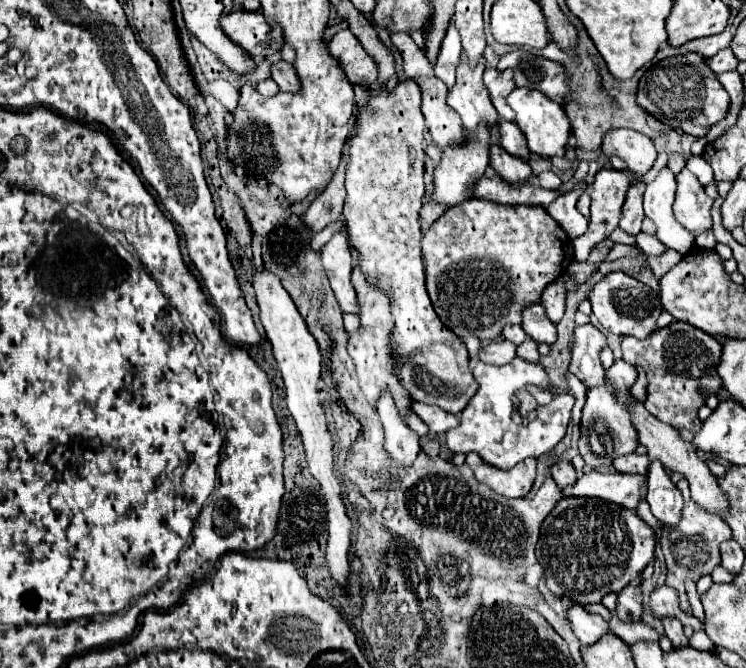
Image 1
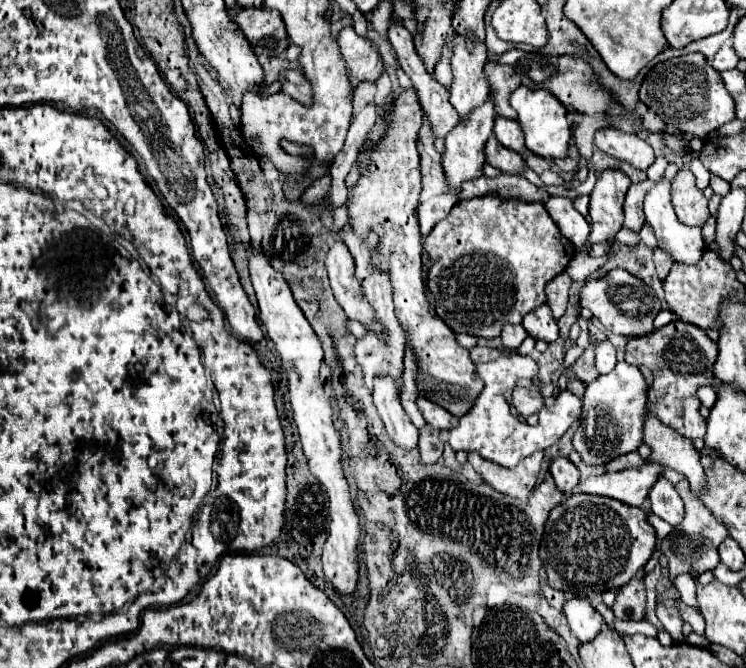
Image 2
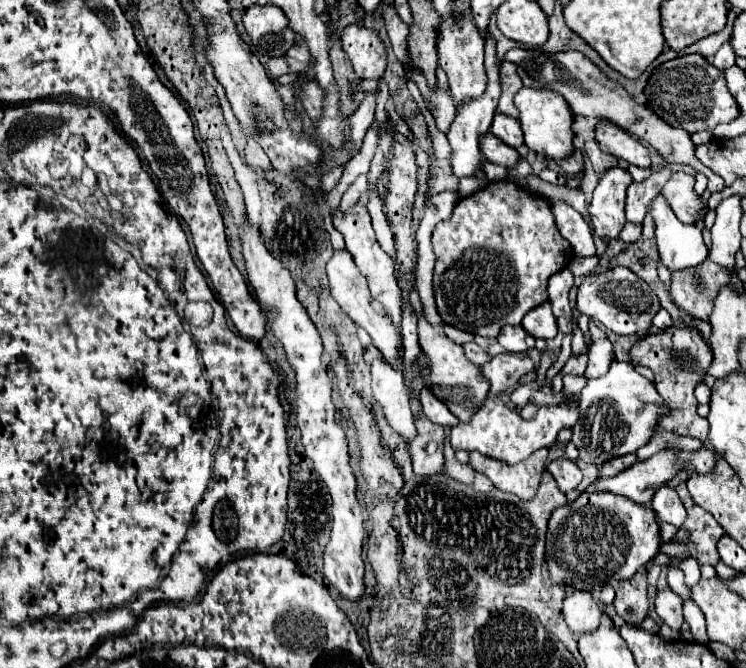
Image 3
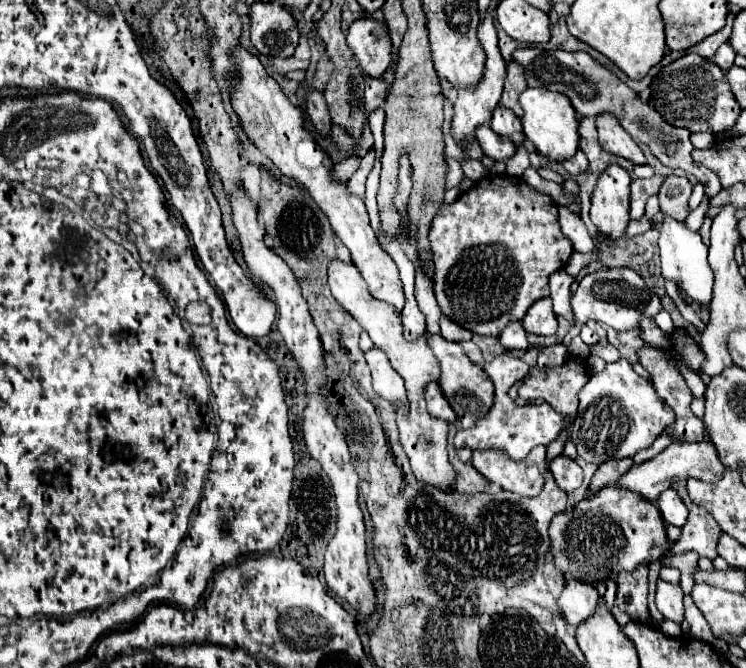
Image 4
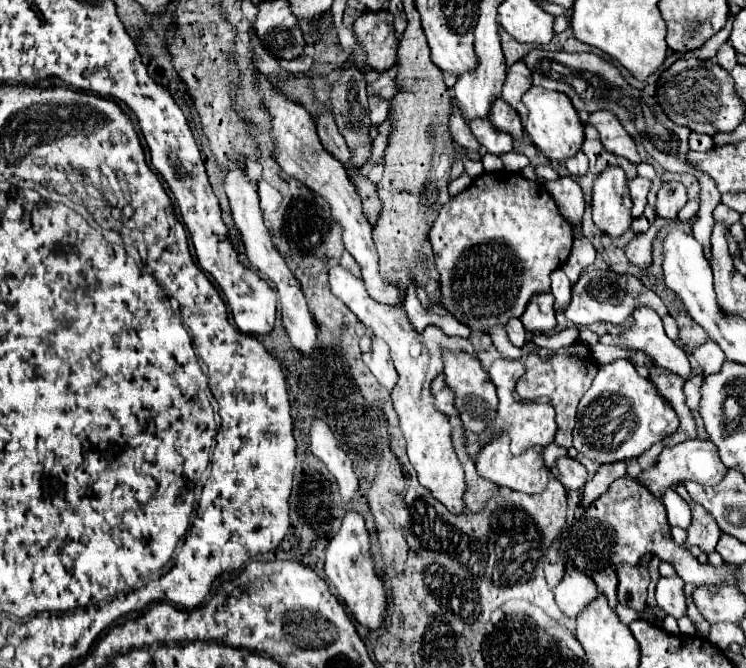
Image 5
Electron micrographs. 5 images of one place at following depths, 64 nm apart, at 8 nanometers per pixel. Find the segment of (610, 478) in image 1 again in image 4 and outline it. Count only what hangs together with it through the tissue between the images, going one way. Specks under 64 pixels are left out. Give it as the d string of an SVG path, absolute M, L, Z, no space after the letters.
M684 442L684 444L670 444L666 450L662 450L658 456L654 456L652 460L640 464L640 466L632 466L632 470L622 476L622 480L618 480L616 484L628 490L634 490L638 494L642 494L646 500L656 500L664 490L672 488L676 482L684 482L688 478L698 478L704 482L718 482L724 474L724 464L718 458L718 452L714 448L712 442Z

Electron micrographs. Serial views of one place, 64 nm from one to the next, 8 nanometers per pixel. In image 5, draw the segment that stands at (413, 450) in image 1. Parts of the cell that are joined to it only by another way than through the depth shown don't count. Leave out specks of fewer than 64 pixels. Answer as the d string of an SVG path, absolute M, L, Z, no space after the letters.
M370 336L370 338L372 338L372 348L370 348L370 352L364 354L364 362L370 368L370 372L376 376L376 380L384 388L392 390L394 382L398 380L398 374L396 374L396 368L392 364L392 360L390 360L388 346L386 346L384 340L380 340L376 336Z

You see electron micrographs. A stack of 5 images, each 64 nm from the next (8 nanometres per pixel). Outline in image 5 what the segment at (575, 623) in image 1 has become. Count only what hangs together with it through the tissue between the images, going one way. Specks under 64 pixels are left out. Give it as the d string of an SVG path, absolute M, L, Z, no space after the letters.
M566 568L560 584L554 588L556 604L568 618L576 618L582 612L586 602L598 596L596 584L578 568Z

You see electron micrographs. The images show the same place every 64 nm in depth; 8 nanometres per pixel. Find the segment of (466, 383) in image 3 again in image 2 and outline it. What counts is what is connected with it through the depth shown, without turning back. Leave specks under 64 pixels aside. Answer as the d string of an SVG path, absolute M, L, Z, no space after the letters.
M404 90L400 98L392 104L392 112L388 114L388 128L380 144L372 150L372 164L366 168L364 176L356 182L356 186L348 194L348 212L350 212L350 222L358 234L366 234L374 230L380 238L378 250L374 254L374 264L382 268L390 268L390 278L394 286L394 306L396 306L396 316L400 318L406 340L412 344L418 356L420 372L418 372L418 392L420 396L430 398L432 402L440 404L448 412L452 412L456 418L462 418L472 406L474 400L480 396L484 388L484 380L476 374L476 366L470 360L470 354L466 348L458 346L454 340L454 334L450 328L444 326L444 322L438 316L432 316L428 312L428 300L424 296L424 274L422 274L422 242L420 242L420 230L418 230L418 220L414 216L414 208L420 200L420 186L422 186L422 176L420 176L420 156L416 150L418 144L418 130L422 124L422 108L418 102L418 96L414 90Z

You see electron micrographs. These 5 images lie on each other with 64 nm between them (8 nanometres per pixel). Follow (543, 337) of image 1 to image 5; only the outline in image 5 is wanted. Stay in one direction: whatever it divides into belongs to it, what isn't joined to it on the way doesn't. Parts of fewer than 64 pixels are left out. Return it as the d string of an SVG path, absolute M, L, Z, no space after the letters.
M550 292L534 294L534 298L530 298L530 304L526 306L524 314L520 316L526 330L534 332L534 334L550 334L556 326L552 306L554 306L554 296Z

